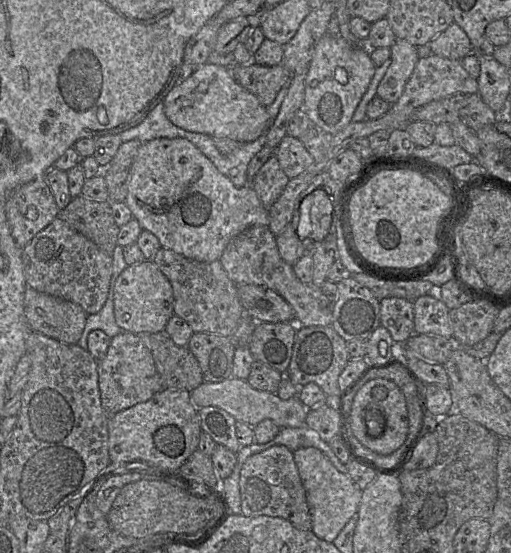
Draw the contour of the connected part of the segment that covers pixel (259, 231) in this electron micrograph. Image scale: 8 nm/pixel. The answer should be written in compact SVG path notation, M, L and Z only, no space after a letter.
M254 225L236 235L224 249L219 261L228 277L236 284L253 284L268 287L282 296L294 310L298 326L329 326L332 321L333 302L323 294L320 287L303 283L293 266L280 256L276 235L268 226Z

